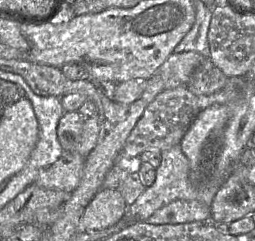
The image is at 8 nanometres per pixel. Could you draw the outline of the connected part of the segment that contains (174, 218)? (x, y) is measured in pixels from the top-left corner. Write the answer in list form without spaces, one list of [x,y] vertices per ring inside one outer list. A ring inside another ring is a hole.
[[[175,200],[155,211],[146,221],[150,224],[183,224],[210,221],[211,206],[197,201]]]

